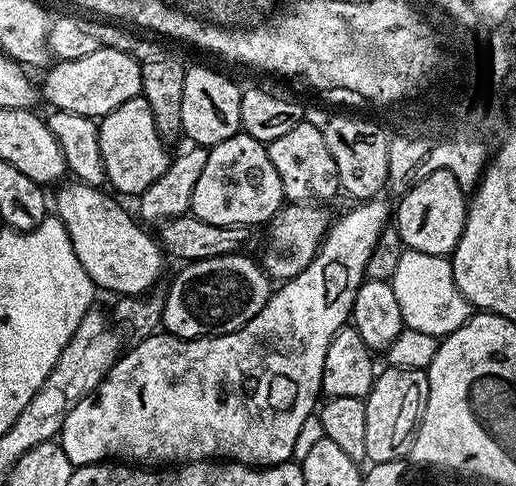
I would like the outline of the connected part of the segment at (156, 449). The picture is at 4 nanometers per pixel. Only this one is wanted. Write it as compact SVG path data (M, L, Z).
M384 198L365 200L352 207L356 208L350 209L337 224L335 221L329 227L315 258L310 262L310 266L306 266L306 270L302 270L302 274L283 281L273 291L272 296L266 302L266 306L262 306L259 314L250 318L250 322L246 322L246 326L242 326L230 334L202 336L198 340L179 340L177 336L157 334L133 343L132 349L121 355L116 365L105 376L104 381L90 395L82 398L82 402L78 402L78 406L74 406L74 410L70 410L70 414L66 414L66 422L60 431L58 443L62 446L62 450L66 450L66 458L70 458L73 466L99 464L101 462L135 462L140 466L179 466L193 460L209 458L223 458L228 462L249 466L289 463L292 460L294 442L298 439L298 430L302 430L302 422L306 422L306 418L313 415L318 404L316 396L321 395L322 362L326 362L326 350L330 350L330 338L334 338L334 334L338 334L338 330L349 323L354 298L366 279L367 263L370 262L370 258L379 244L380 236L390 224L390 204L388 208Z

